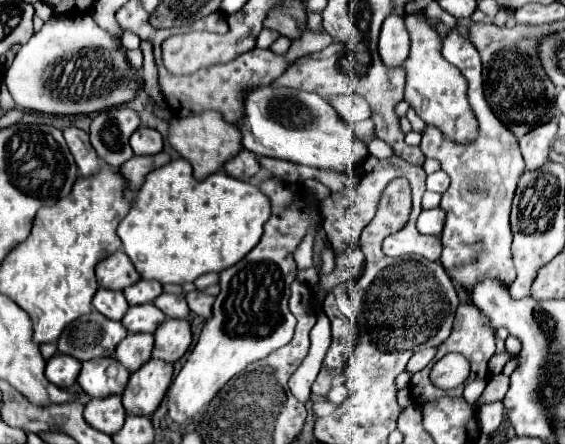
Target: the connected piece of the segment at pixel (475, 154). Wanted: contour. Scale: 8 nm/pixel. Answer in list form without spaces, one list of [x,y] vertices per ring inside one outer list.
[[[459,21],[457,29],[445,37],[441,55],[445,61],[455,65],[469,83],[469,103],[479,121],[479,137],[477,137],[475,145],[467,145],[467,147],[453,145],[451,140],[447,139],[439,129],[428,125],[422,133],[421,151],[425,157],[437,159],[441,163],[441,169],[451,177],[451,185],[443,193],[443,199],[441,199],[441,209],[447,213],[445,227],[443,227],[443,239],[441,239],[443,241],[441,265],[445,267],[445,271],[449,273],[449,277],[453,281],[461,283],[467,291],[471,291],[473,283],[477,283],[479,279],[485,279],[485,277],[497,277],[499,281],[505,281],[507,285],[513,283],[515,267],[513,267],[513,259],[511,259],[513,235],[509,229],[509,211],[511,211],[511,201],[513,201],[513,195],[517,189],[517,181],[519,181],[525,165],[523,165],[517,137],[497,119],[497,115],[491,111],[491,107],[485,101],[483,79],[481,79],[481,57],[479,57],[479,51],[475,49],[475,45],[465,37],[465,29],[467,29],[467,21]]]

